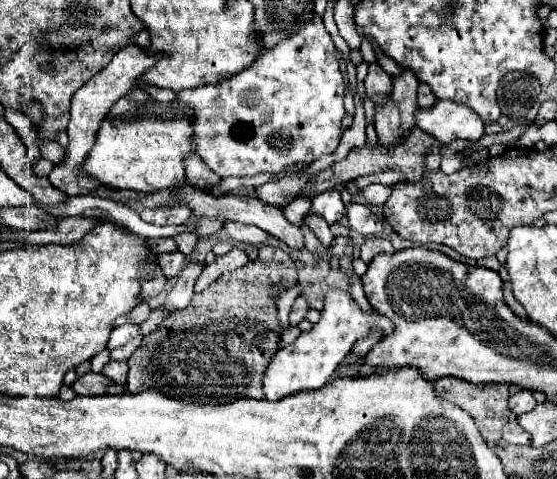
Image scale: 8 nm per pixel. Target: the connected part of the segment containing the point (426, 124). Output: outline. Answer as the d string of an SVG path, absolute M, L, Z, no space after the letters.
M436 100L432 108L418 108L416 126L436 136L442 144L458 138L476 142L484 136L482 120L470 108L448 100Z

